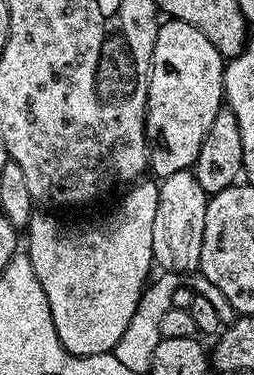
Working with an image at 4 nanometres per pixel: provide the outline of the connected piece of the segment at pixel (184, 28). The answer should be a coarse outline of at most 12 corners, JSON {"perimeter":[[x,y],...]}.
{"perimeter":[[158,25],[145,109],[158,179],[196,167],[226,59]]}

